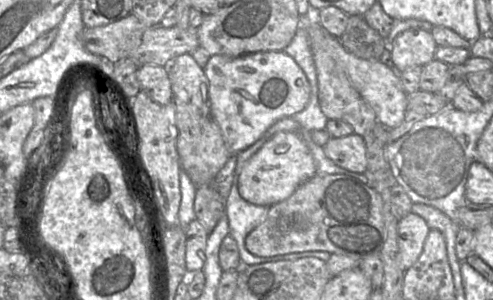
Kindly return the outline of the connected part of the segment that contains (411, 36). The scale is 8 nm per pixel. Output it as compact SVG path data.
M422 29L405 30L389 45L390 64L397 72L424 66L435 60L437 46L431 32Z

